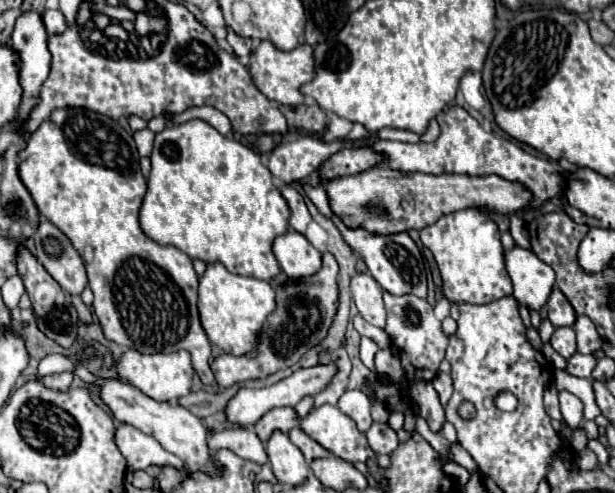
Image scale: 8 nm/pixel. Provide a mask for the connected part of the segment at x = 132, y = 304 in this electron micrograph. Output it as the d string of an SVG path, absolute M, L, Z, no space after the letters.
M57 108L53 110L51 118L45 120L37 132L33 132L27 140L27 146L19 152L19 176L21 176L21 182L25 184L25 188L29 190L29 194L33 196L33 202L37 204L37 210L41 212L41 216L45 216L49 222L53 222L69 240L71 244L75 246L75 250L79 252L83 261L86 263L87 278L89 278L89 286L95 294L95 300L93 300L93 308L95 308L95 314L103 326L103 332L105 332L105 338L107 340L113 340L121 346L129 346L133 350L139 350L143 354L155 354L155 352L175 352L175 350L187 350L193 358L193 366L195 366L195 372L199 374L201 382L205 386L217 386L215 384L215 374L211 372L209 364L207 364L207 358L211 354L211 346L209 346L209 340L205 336L205 330L201 328L199 324L199 314L197 314L197 274L193 270L193 264L191 264L191 258L181 252L179 248L175 246L163 246L163 244L157 244L153 242L151 238L147 238L139 226L139 208L141 208L141 202L143 202L143 196L145 196L145 190L147 190L147 182L145 178L141 176L141 170L139 170L139 154L137 154L137 148L135 148L135 142L133 142L133 136L129 130L125 130L123 126L119 126L115 120L111 120L109 116L103 116L99 112L93 112L93 110L87 110L87 108Z

